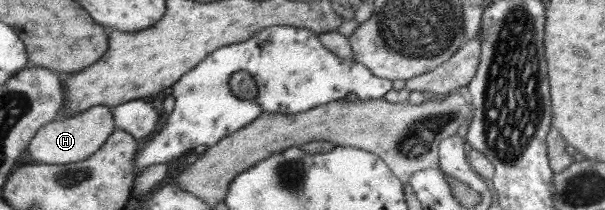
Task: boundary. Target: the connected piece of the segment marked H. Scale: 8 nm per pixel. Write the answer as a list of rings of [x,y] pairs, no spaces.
[[[92,106],[64,121],[51,121],[43,125],[29,141],[28,153],[38,164],[76,163],[96,153],[105,144],[115,128],[109,106]]]

